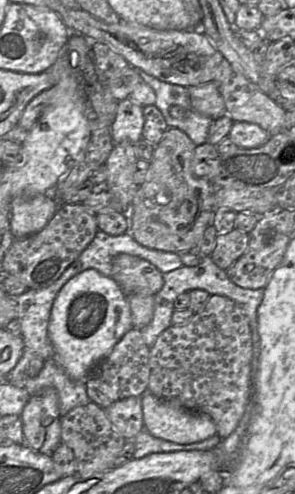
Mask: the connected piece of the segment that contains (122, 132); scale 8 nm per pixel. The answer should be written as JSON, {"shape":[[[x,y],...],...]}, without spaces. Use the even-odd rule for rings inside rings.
{"shape":[[[126,98],[118,102],[116,115],[112,123],[114,144],[128,141],[135,144],[142,139],[144,125],[143,107]]]}

